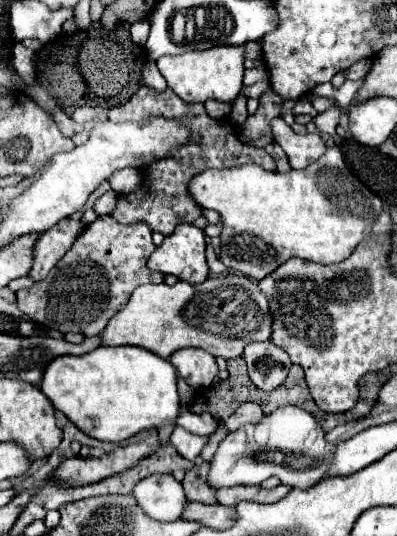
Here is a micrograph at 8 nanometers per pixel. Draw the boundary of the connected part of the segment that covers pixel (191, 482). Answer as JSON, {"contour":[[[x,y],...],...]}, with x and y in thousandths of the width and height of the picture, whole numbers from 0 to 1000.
{"contour":[[[499,862],[463,888],[458,907],[463,907],[469,929],[479,937],[509,937],[509,940],[544,937],[544,910],[524,907],[524,869],[529,869],[529,862]]]}

